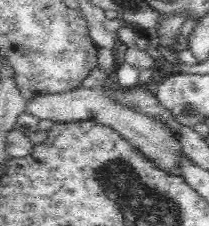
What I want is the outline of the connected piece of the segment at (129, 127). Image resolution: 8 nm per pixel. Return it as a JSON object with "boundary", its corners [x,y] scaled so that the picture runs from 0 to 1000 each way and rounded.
{"boundary":[[[383,381],[359,398],[292,407],[282,416],[206,416],[196,425],[129,429],[120,442],[120,496],[187,522],[187,531],[254,531],[263,544],[359,540],[383,531],[450,531],[531,562],[569,588],[598,619],[617,624],[636,650],[694,677],[694,690],[727,708],[766,743],[804,748],[809,761],[856,774],[847,757],[847,708],[871,681],[856,624],[828,606],[828,588],[809,571],[789,571],[780,553],[732,535],[732,527],[627,482],[627,473],[589,473],[560,447],[522,438],[493,420],[483,389],[435,389]]]}

